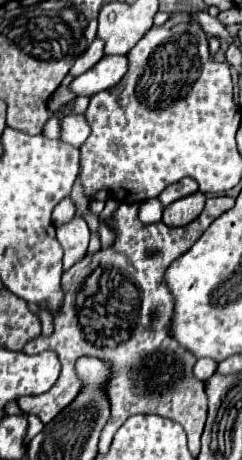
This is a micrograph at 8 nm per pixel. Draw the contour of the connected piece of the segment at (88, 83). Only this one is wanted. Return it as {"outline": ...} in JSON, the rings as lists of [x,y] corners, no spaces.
{"outline":[[[104,57],[100,59],[94,69],[82,73],[82,77],[76,77],[70,83],[70,91],[74,95],[96,95],[100,91],[106,91],[110,87],[114,87],[126,73],[128,67],[128,59],[126,57]]]}

